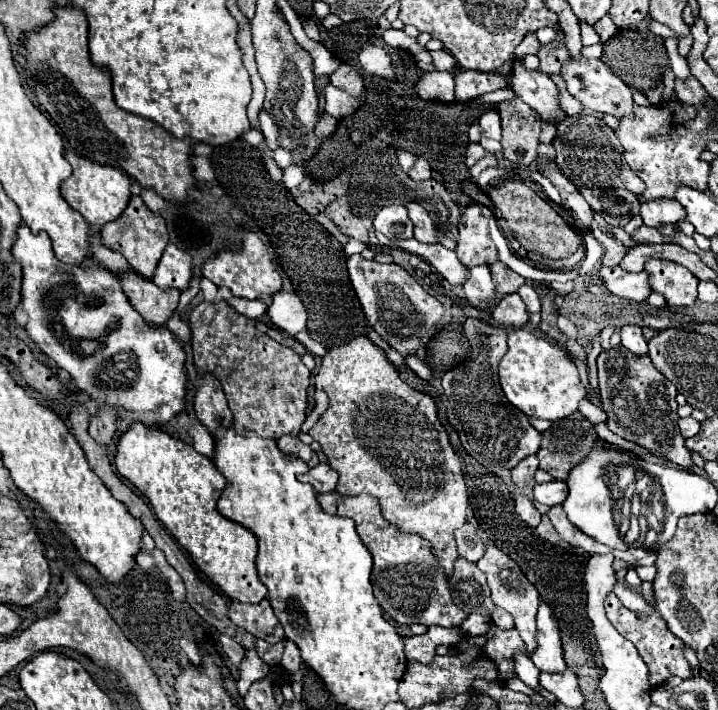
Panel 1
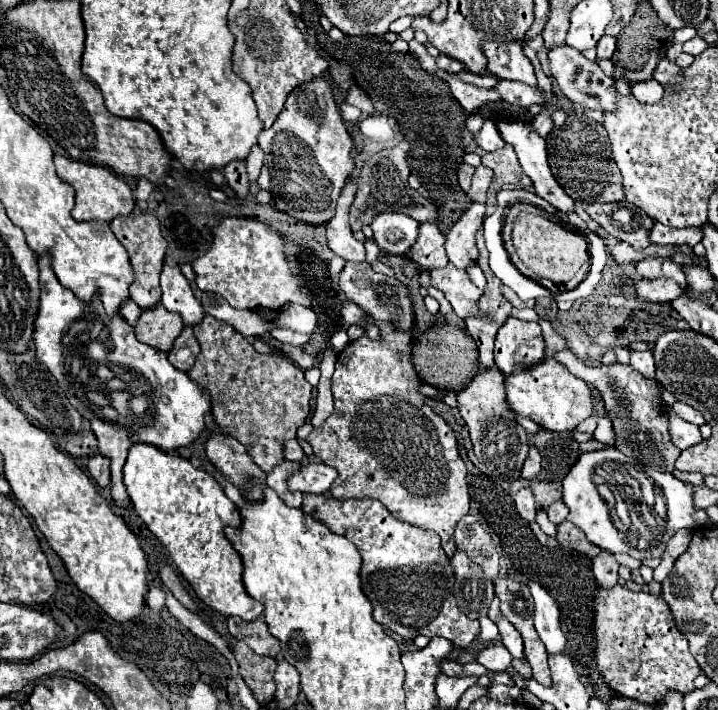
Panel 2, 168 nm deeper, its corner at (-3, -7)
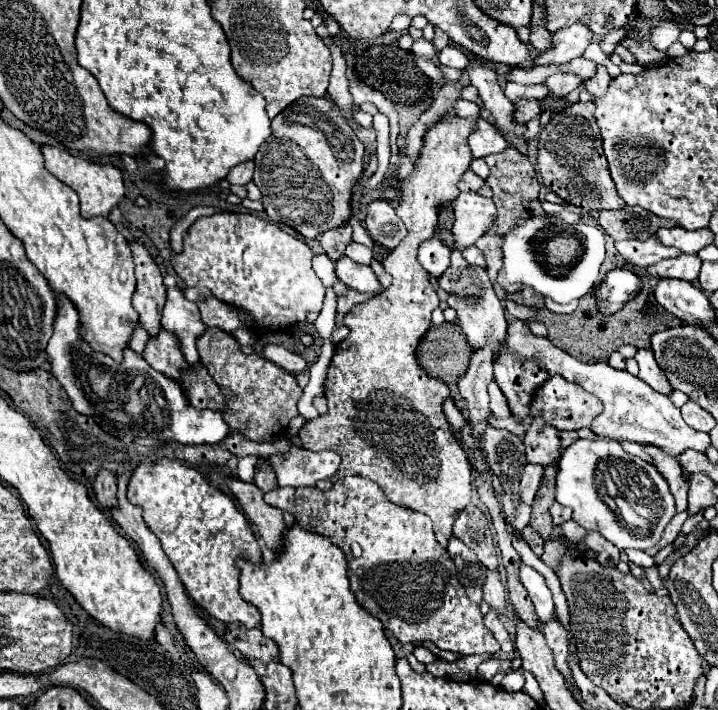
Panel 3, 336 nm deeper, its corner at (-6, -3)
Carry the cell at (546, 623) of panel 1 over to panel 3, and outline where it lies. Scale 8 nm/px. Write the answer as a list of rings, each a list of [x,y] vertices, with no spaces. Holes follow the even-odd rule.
[[[522,563],[520,567],[520,581],[522,585],[526,587],[528,595],[532,597],[532,603],[536,607],[536,613],[538,613],[538,619],[540,619],[540,625],[548,623],[548,619],[554,619],[556,615],[556,609],[554,609],[554,601],[552,601],[552,593],[544,581],[544,577]]]

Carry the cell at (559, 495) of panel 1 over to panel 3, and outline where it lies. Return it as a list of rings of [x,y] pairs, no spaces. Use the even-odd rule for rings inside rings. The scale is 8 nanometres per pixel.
[[[554,501],[554,505],[550,507],[550,515],[552,515],[552,519],[554,519],[554,525],[562,525],[564,521],[572,519],[572,509],[570,509],[570,507],[564,507],[564,505],[560,505],[560,503]]]

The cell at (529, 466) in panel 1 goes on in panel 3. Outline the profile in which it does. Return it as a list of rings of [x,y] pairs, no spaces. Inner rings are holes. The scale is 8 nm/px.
[[[534,419],[532,427],[524,435],[524,445],[528,463],[546,467],[560,455],[560,431],[544,419]]]

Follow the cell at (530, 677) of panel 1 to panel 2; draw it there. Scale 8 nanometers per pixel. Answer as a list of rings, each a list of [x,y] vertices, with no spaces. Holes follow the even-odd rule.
[[[499,615],[497,621],[495,621],[495,625],[499,627],[501,641],[503,641],[503,645],[509,649],[509,653],[511,653],[513,657],[517,657],[517,659],[525,659],[525,655],[523,655],[521,635],[515,631],[515,627],[509,623],[509,619],[503,617],[503,615]]]

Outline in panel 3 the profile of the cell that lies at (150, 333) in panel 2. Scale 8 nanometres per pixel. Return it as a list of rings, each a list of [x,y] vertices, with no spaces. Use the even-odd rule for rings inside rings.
[[[160,329],[158,335],[148,339],[142,357],[156,371],[178,381],[180,381],[180,369],[186,369],[188,365],[184,353],[180,351],[180,341],[176,339],[176,335],[172,335],[172,331],[164,331],[164,329]]]

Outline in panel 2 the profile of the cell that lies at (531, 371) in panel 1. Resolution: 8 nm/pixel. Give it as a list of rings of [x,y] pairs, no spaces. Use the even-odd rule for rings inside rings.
[[[545,359],[545,363],[539,363],[539,367],[533,367],[533,371],[517,371],[517,375],[513,375],[513,379],[509,379],[509,383],[505,385],[505,391],[509,405],[519,415],[529,417],[549,431],[573,431],[581,421],[593,415],[589,385],[573,377],[555,359]]]

